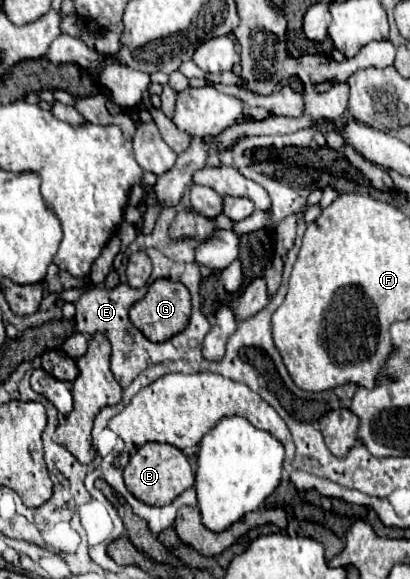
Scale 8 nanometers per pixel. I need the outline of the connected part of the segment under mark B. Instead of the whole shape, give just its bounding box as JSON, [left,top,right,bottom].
[124,443,194,507]

